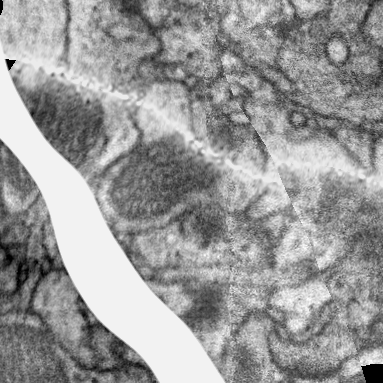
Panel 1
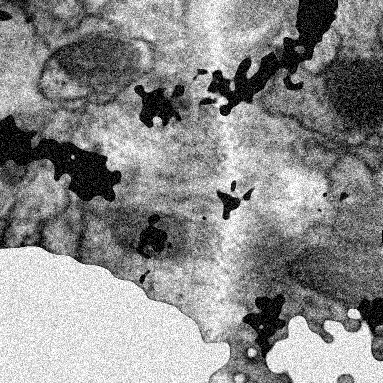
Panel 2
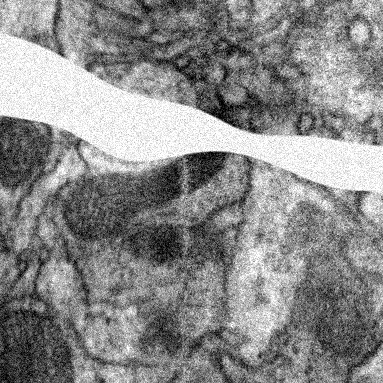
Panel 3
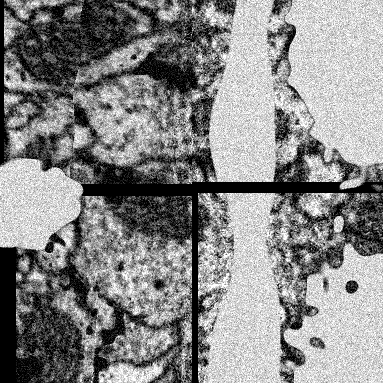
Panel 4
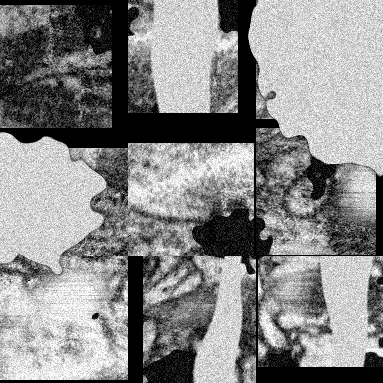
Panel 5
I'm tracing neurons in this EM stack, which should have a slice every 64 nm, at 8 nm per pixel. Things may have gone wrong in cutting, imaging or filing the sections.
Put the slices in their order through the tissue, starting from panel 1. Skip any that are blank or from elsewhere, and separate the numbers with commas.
1, 3, 5, 2, 4

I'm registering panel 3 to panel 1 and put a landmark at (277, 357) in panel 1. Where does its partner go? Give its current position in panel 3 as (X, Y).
(230, 380)

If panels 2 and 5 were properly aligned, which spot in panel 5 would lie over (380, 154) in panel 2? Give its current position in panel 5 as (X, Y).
(112, 295)

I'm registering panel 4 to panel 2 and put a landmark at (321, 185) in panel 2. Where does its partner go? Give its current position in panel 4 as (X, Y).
(341, 171)

